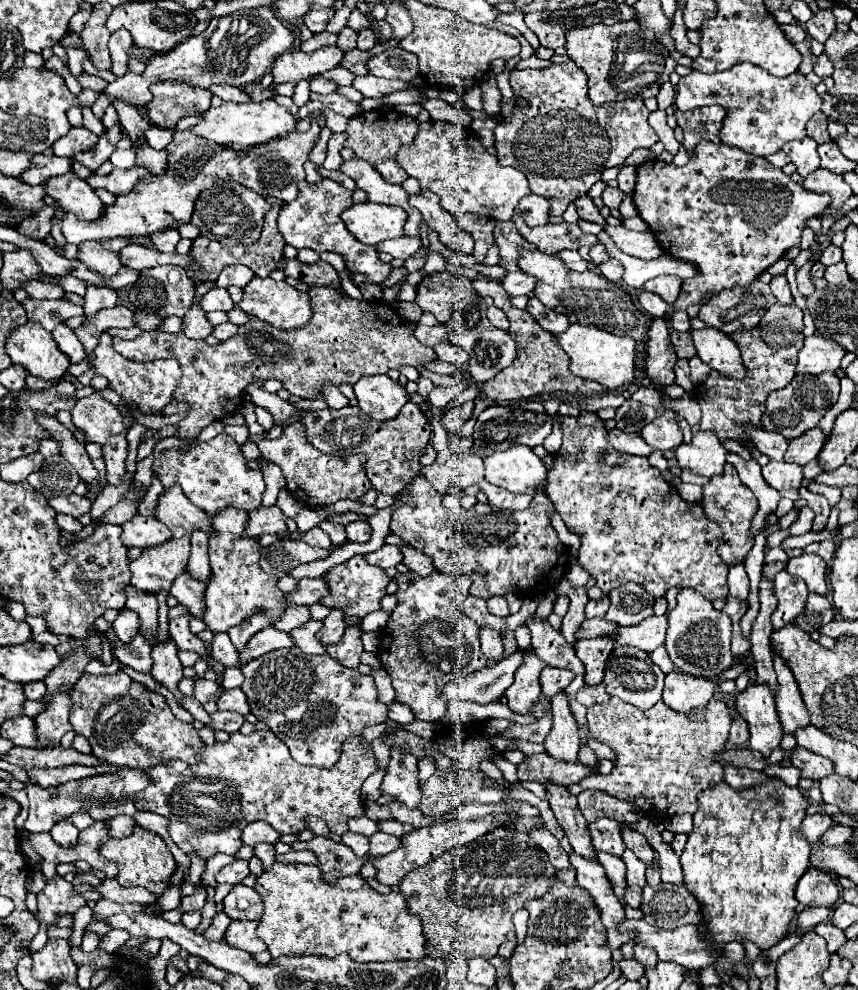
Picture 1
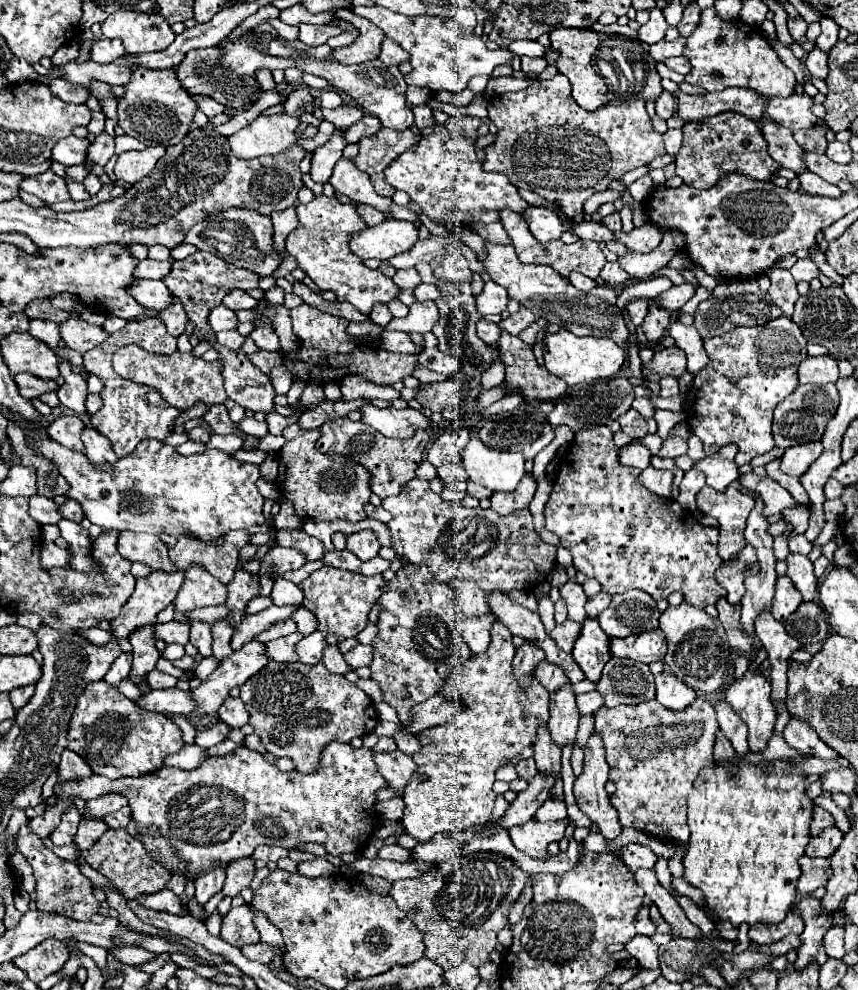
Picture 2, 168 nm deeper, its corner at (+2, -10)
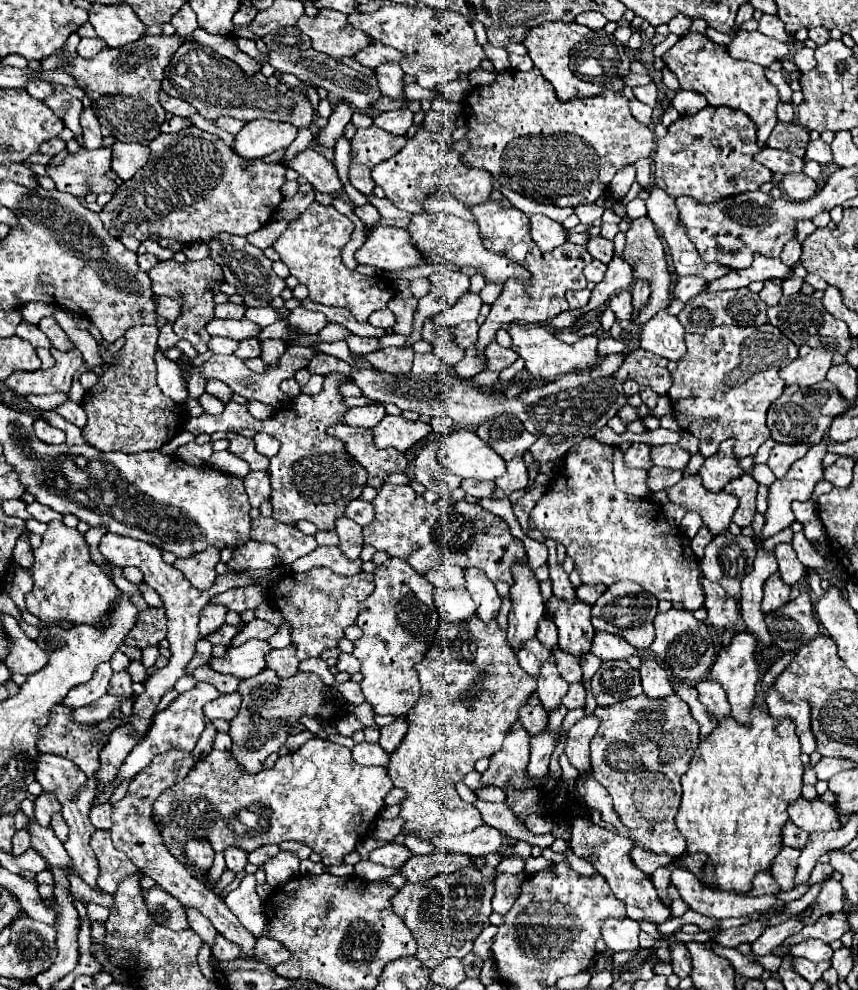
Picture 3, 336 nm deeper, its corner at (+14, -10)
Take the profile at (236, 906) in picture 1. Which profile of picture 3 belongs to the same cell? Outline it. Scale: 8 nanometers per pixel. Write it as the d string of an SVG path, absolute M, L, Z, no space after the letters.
M216 934L216 940L214 940L214 946L212 946L212 956L218 958L218 960L232 960L232 958L238 958L242 954L240 946L236 946L234 942L226 940L222 934Z

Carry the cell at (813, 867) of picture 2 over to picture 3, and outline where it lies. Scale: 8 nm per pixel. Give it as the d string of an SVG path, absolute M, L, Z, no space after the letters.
M782 848L780 854L776 856L776 862L772 864L770 874L774 876L774 880L778 882L778 886L782 890L790 890L794 886L794 878L796 878L796 862L798 862L800 850L794 848Z

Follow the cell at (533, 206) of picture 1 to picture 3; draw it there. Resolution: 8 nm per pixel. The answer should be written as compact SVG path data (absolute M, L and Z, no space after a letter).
M544 214L530 216L530 236L542 252L552 252L556 246L562 246L566 242L562 226Z

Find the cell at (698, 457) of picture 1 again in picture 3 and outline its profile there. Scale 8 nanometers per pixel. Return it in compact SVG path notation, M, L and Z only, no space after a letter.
M726 440L720 444L718 452L706 458L702 464L698 476L702 478L702 484L710 492L720 492L724 484L728 484L732 478L740 476L742 470L738 466L736 456L732 454L732 440Z

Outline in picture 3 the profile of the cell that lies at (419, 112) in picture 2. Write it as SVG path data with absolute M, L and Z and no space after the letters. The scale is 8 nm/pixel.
M402 108L402 110L392 110L392 112L380 112L374 118L374 124L392 134L406 134L408 128L412 126L412 118L414 118L414 112L410 112L408 108Z

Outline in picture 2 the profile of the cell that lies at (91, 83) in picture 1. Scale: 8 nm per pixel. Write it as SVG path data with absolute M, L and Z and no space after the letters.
M52 80L50 90L56 98L60 98L62 102L68 102L68 104L84 104L90 96L88 90L84 90L82 86L70 84L66 80Z

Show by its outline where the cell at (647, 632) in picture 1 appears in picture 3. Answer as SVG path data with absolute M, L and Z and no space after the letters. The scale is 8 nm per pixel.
M596 632L592 642L592 654L602 660L626 660L630 656L638 656L638 648L628 644L624 638L608 632Z

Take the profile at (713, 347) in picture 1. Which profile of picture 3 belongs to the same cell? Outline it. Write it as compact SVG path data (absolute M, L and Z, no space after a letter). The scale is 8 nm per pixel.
M660 310L644 324L640 334L640 348L678 362L686 356L684 326L678 322L676 316Z

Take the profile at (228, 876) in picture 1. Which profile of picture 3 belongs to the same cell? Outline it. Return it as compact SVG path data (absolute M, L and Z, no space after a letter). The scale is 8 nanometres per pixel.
M228 848L226 852L224 852L224 858L226 858L226 868L228 870L232 870L232 872L242 872L244 868L246 868L246 864L248 864L248 860L246 860L246 856L248 856L248 852L244 852L244 850L236 850L236 848Z

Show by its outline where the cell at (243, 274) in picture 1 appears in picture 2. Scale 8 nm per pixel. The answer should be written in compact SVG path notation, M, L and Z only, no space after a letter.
M232 290L226 298L224 298L224 306L230 310L252 310L256 308L256 300L252 296L248 296L244 290Z

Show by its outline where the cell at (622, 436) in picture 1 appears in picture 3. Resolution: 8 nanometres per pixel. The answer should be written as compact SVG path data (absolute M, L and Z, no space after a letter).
M632 444L624 452L624 464L630 466L630 468L650 470L652 468L652 460L648 460L648 450L650 450L650 444Z

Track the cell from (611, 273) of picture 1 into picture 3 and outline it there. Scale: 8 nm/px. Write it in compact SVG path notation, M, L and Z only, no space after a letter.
M594 260L592 264L588 264L584 268L584 276L590 280L590 282L600 282L604 278L604 272L606 272L606 264L602 264L600 260Z

